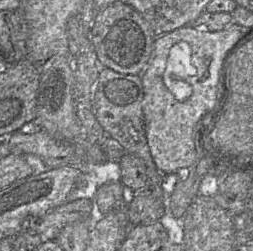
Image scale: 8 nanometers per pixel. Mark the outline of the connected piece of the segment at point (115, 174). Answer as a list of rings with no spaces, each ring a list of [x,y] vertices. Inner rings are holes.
[[[106,161],[89,168],[88,172],[81,176],[81,180],[71,200],[87,197],[94,200],[96,191],[100,186],[108,182],[121,181],[121,169],[119,161]]]

